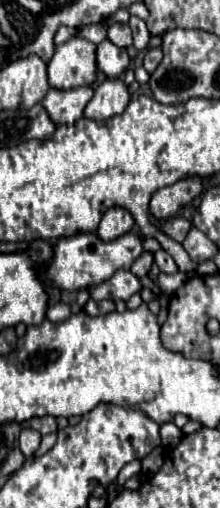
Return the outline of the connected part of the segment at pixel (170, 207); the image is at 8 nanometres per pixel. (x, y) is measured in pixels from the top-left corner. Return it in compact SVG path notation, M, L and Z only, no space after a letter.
M200 176L182 178L170 186L156 190L156 194L150 200L150 212L158 220L172 218L182 206L192 202L200 192L202 192L202 178Z

